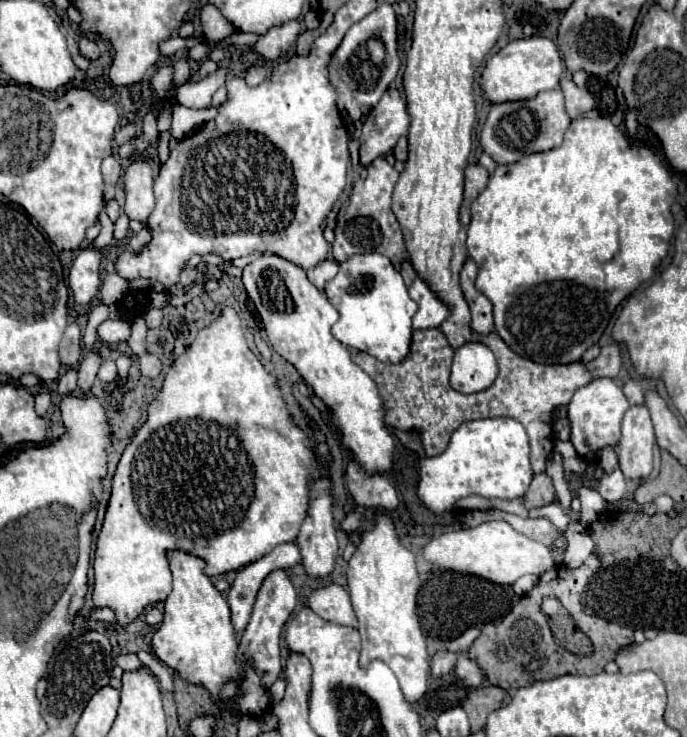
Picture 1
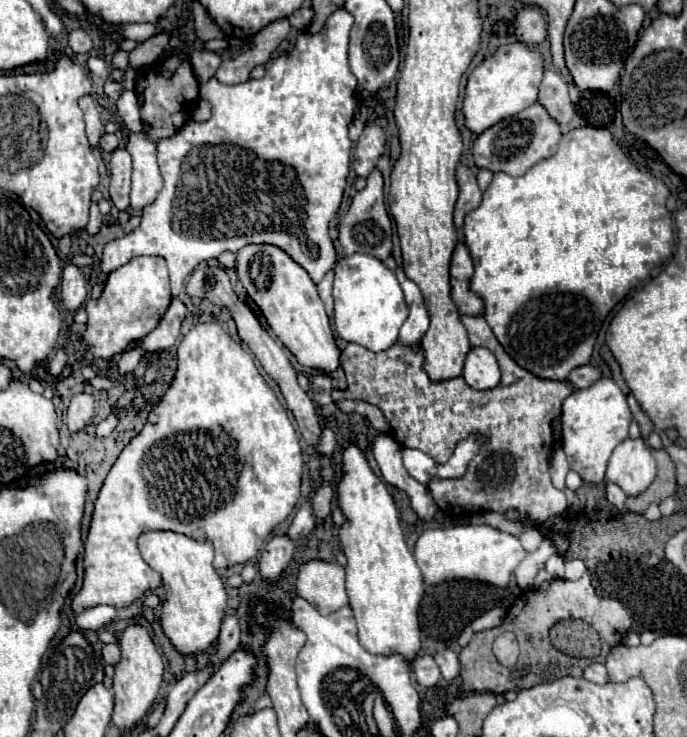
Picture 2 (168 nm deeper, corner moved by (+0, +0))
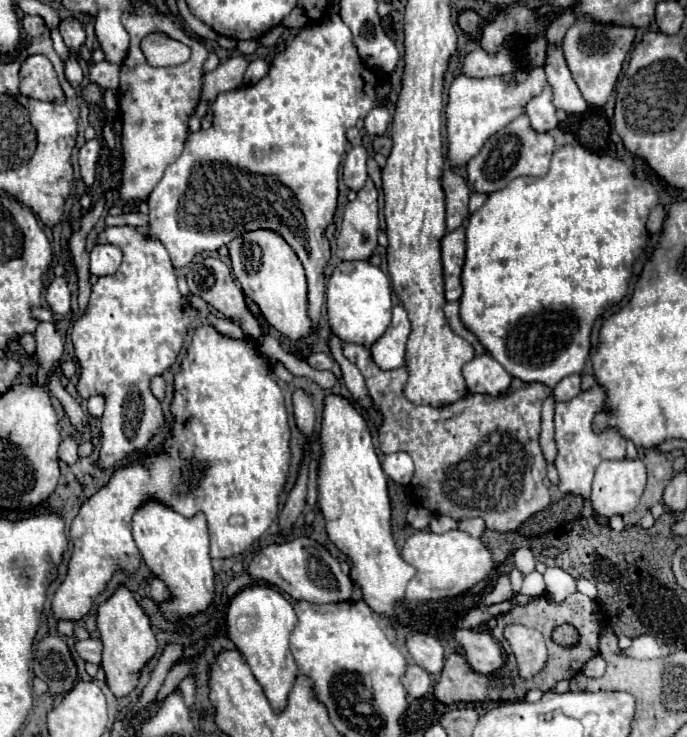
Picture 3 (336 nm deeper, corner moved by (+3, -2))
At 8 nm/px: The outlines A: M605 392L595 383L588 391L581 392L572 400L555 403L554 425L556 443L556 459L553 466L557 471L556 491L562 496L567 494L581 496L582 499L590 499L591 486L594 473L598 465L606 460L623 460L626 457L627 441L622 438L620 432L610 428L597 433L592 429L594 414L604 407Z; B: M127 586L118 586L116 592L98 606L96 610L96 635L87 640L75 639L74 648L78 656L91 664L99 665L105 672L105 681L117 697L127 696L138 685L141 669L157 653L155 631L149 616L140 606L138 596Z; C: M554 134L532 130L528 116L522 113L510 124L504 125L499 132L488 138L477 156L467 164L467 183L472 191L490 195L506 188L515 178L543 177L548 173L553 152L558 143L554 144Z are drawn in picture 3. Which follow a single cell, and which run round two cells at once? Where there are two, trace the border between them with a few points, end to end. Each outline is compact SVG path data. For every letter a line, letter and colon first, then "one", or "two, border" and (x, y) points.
A: one
B: two, border (95, 635), (102, 646), (100, 665)
C: one

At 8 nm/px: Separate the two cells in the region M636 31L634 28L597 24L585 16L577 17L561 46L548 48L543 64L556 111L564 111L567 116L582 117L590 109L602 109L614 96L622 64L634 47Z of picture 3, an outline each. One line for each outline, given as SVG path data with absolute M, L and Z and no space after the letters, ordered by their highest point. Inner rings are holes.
M582 16L577 17L576 22L566 32L561 43L563 54L580 93L591 109L602 109L614 96L615 87L620 81L622 64L627 53L634 47L636 31L634 28L597 24Z
M561 46L548 48L543 67L556 111L564 111L565 115L575 117L582 117L590 111L590 105L584 100L572 77Z

